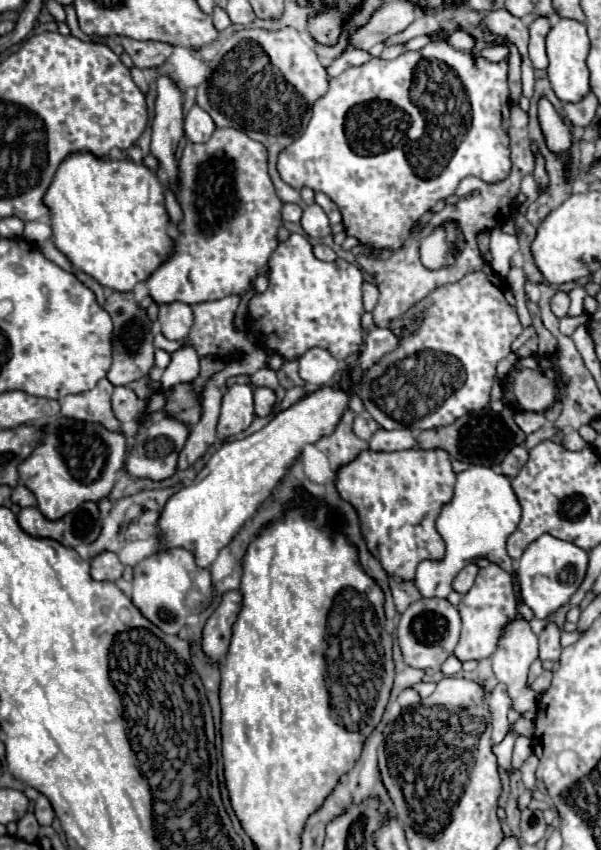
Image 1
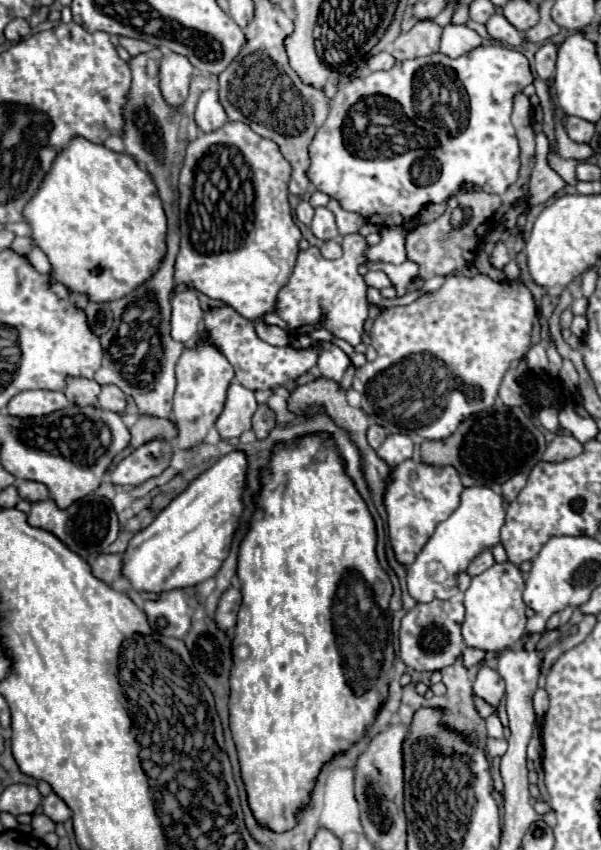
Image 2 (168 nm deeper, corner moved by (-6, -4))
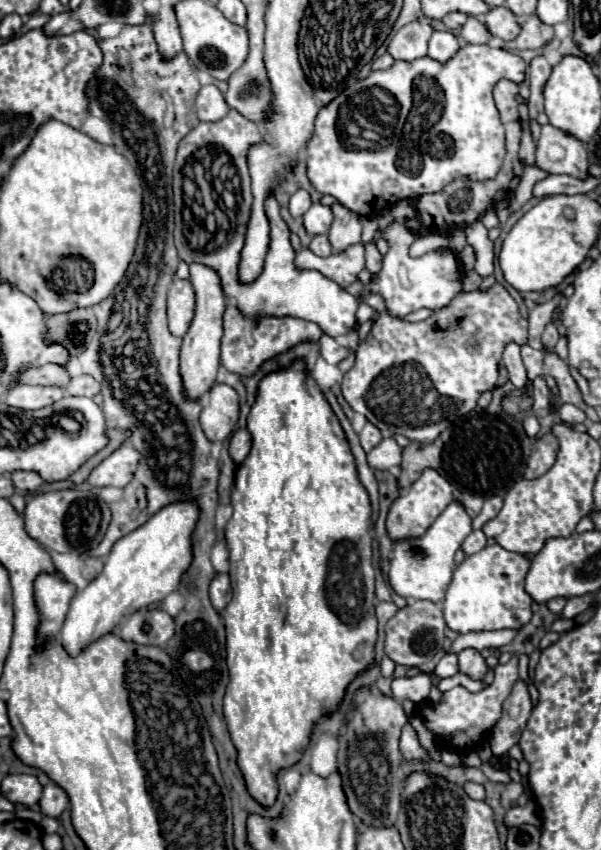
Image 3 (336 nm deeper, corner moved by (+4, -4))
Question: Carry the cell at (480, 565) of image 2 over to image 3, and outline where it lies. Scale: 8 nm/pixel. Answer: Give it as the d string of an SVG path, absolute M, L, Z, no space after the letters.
M474 530L474 532L464 540L462 550L464 550L466 556L470 556L470 554L474 554L474 552L480 552L484 546L486 546L486 536L484 536L484 532L482 532L482 530Z

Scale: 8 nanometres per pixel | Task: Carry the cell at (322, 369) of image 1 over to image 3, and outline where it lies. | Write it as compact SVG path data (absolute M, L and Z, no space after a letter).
M322 336L320 338L320 356L328 362L328 364L338 364L348 356L348 348L340 346L332 336Z

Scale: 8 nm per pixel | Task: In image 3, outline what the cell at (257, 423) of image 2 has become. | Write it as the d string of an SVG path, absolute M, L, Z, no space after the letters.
M238 428L230 440L230 456L236 464L240 464L248 452L252 448L252 440L250 440L250 432L248 428Z

